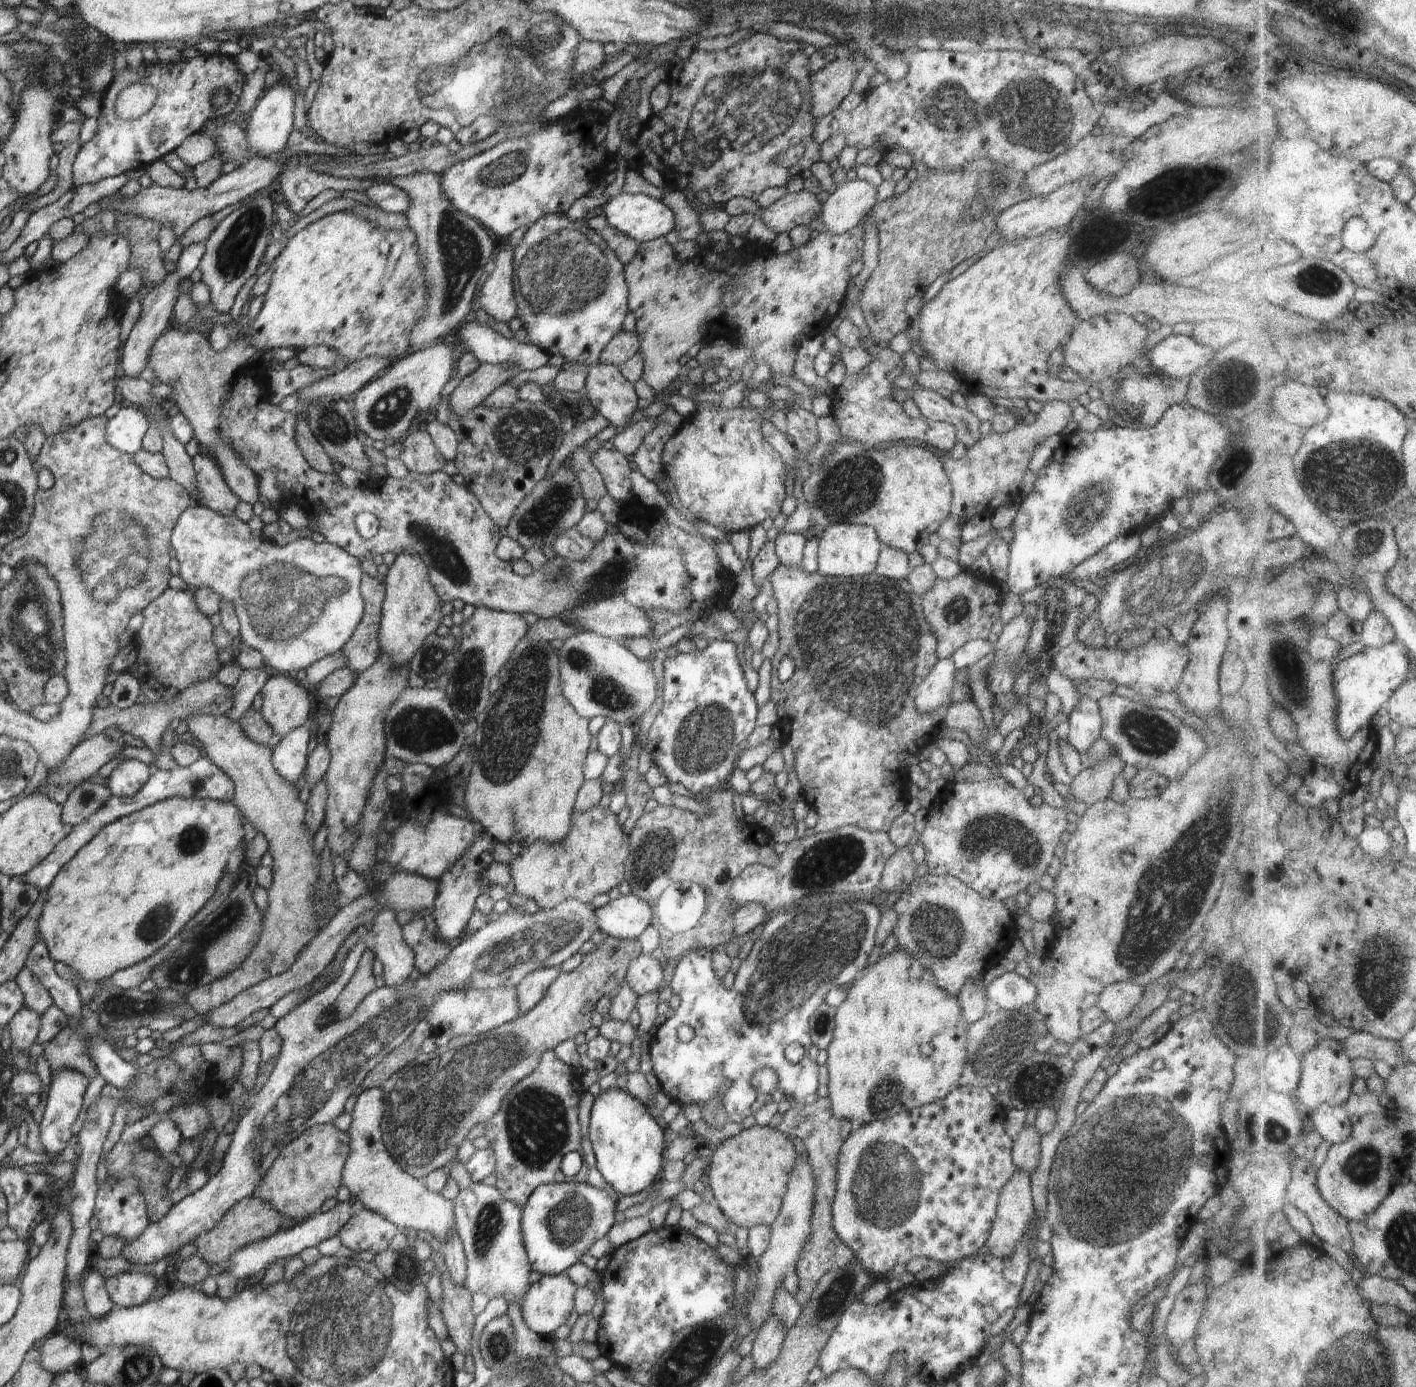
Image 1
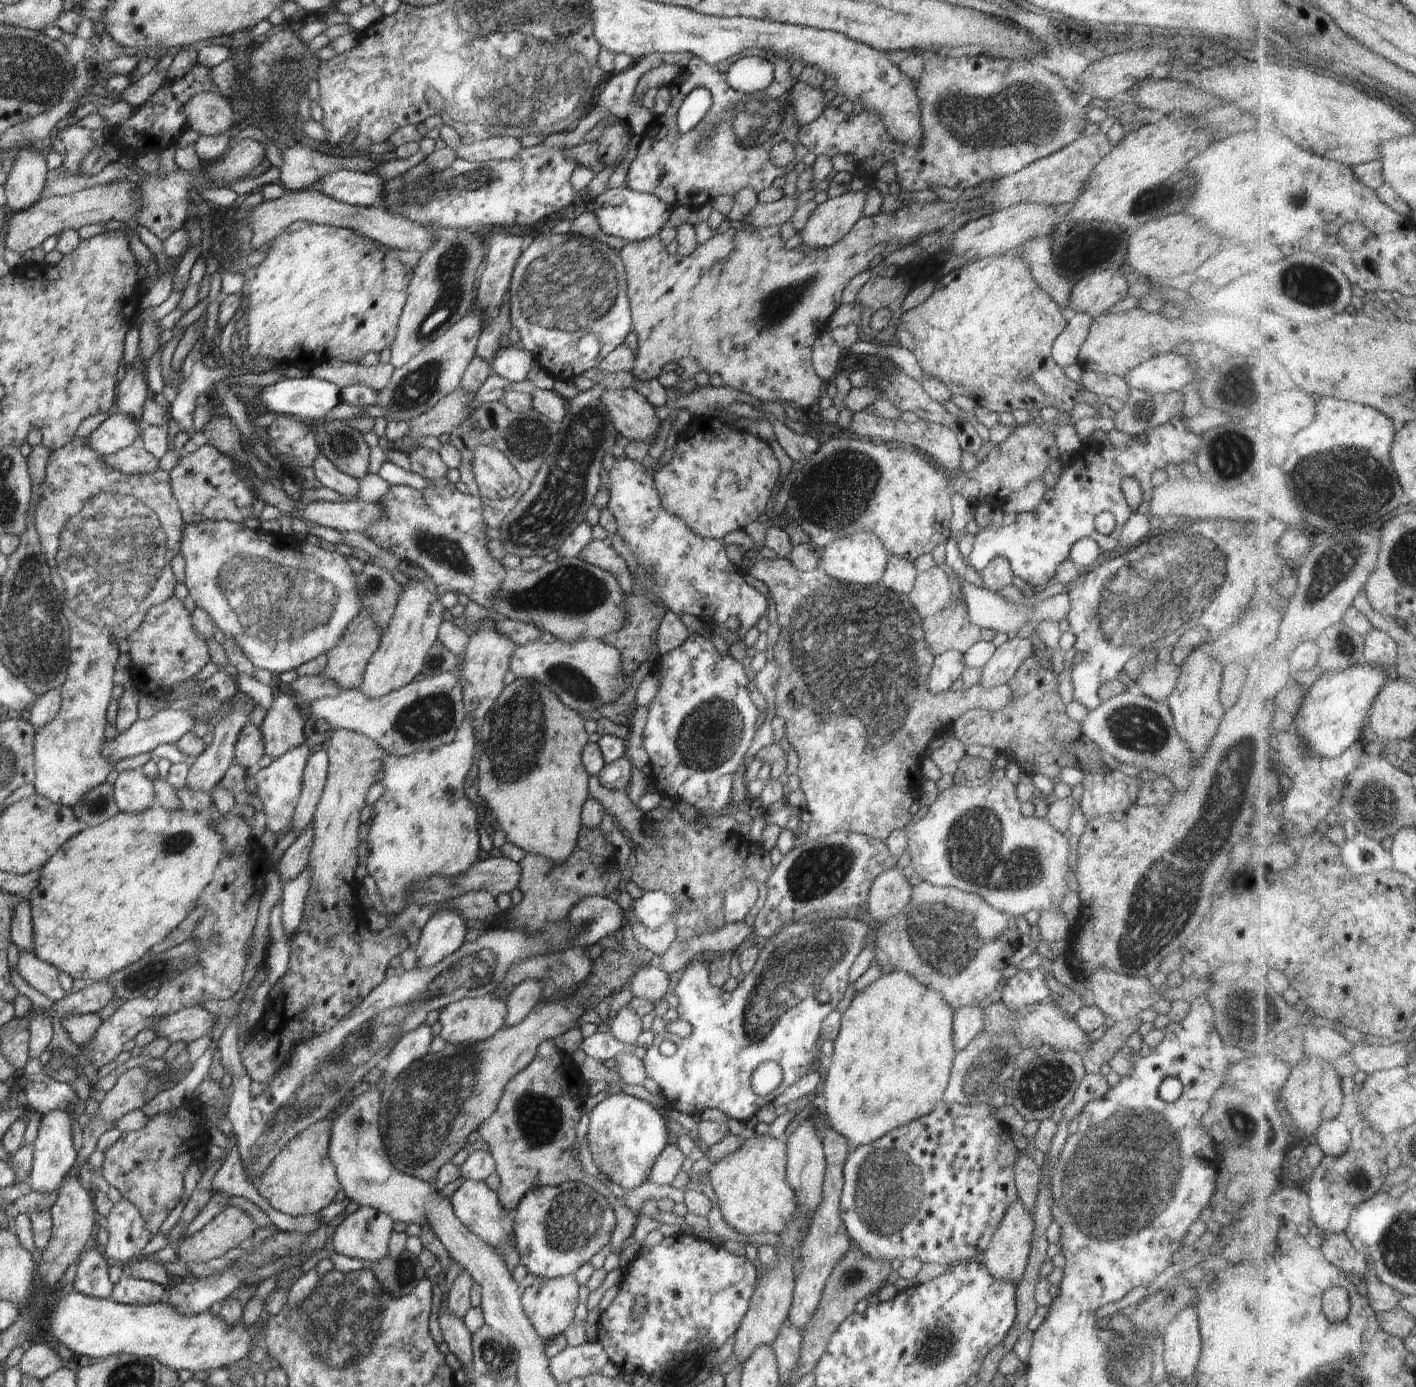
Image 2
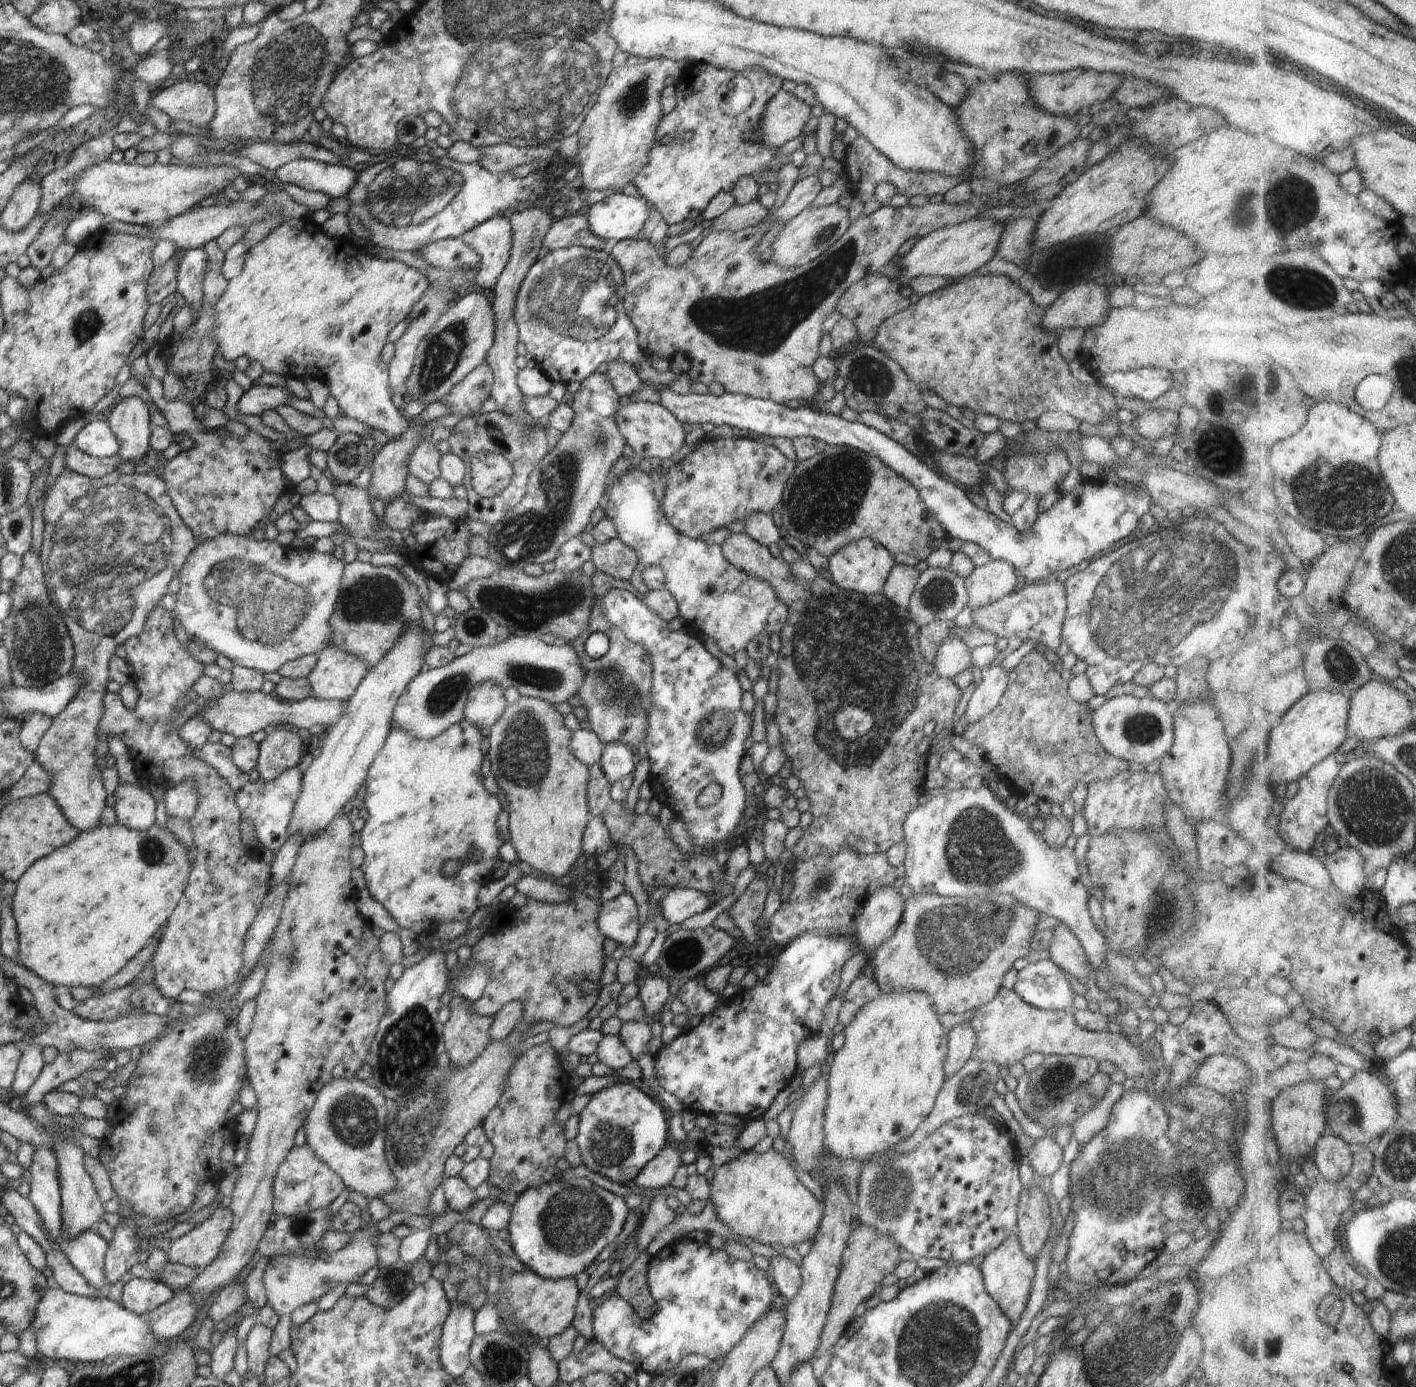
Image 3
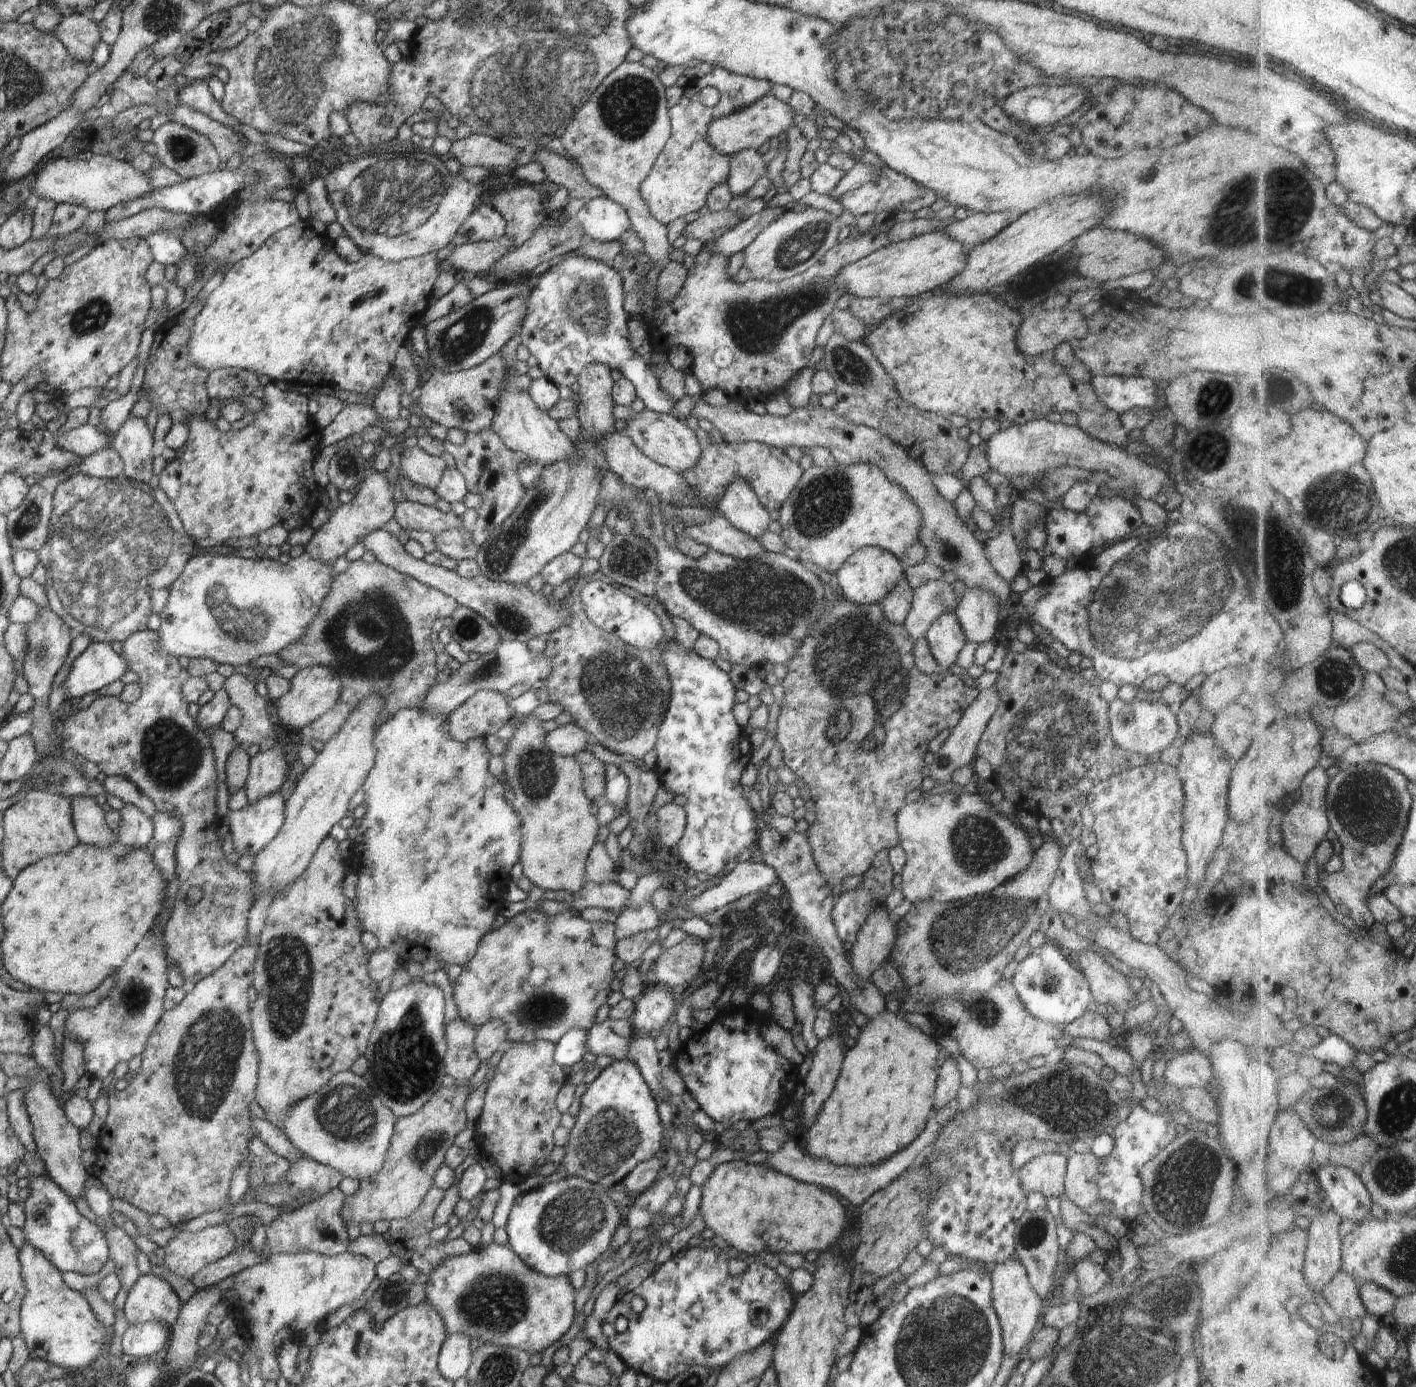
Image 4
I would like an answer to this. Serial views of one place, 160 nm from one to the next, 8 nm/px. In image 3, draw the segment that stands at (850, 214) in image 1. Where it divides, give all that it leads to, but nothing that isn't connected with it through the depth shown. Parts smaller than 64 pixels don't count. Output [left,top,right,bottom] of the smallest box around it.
[770,202,850,269]

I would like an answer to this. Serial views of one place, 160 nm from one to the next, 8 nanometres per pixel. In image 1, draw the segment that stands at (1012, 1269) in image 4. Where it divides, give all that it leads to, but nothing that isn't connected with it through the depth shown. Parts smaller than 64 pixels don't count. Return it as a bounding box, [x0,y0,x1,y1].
[986,1169,1034,1258]

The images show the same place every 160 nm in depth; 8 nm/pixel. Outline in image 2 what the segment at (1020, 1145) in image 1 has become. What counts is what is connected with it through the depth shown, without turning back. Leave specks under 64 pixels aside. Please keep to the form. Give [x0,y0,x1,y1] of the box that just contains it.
[1015,1152,1042,1214]

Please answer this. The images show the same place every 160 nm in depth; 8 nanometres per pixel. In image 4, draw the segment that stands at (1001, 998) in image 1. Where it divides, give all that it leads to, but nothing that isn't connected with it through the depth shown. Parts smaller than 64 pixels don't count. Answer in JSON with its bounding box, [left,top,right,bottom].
[1010,940,1093,1026]

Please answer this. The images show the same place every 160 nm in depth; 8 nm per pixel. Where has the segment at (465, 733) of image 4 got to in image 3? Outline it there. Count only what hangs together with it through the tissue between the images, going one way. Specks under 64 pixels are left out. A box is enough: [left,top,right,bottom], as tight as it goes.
[465,681,506,729]

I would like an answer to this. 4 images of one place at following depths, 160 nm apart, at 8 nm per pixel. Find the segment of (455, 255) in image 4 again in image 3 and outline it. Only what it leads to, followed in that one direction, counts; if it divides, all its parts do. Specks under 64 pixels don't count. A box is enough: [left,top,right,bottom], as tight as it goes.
[417,238,481,270]

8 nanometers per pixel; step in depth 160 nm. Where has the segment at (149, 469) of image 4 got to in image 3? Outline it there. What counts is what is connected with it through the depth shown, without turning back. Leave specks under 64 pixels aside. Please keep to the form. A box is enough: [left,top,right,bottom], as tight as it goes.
[103,395,150,464]

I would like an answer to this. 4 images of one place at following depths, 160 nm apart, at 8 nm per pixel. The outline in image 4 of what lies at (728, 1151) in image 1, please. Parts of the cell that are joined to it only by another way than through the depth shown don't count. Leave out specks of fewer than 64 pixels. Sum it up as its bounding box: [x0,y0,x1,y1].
[699,1160,846,1256]

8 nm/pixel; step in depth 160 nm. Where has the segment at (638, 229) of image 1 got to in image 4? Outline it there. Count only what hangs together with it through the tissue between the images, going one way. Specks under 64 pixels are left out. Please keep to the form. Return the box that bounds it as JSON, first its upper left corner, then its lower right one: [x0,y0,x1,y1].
[573,197,631,242]

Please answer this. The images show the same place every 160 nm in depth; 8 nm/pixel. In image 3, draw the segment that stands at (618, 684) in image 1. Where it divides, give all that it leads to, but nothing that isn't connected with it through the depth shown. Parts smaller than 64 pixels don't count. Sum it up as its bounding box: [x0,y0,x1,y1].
[391,637,585,739]

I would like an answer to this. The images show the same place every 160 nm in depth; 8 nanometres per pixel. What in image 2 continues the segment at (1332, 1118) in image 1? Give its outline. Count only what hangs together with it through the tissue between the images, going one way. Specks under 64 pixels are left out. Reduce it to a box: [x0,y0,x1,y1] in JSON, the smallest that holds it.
[1316,1119,1353,1157]

